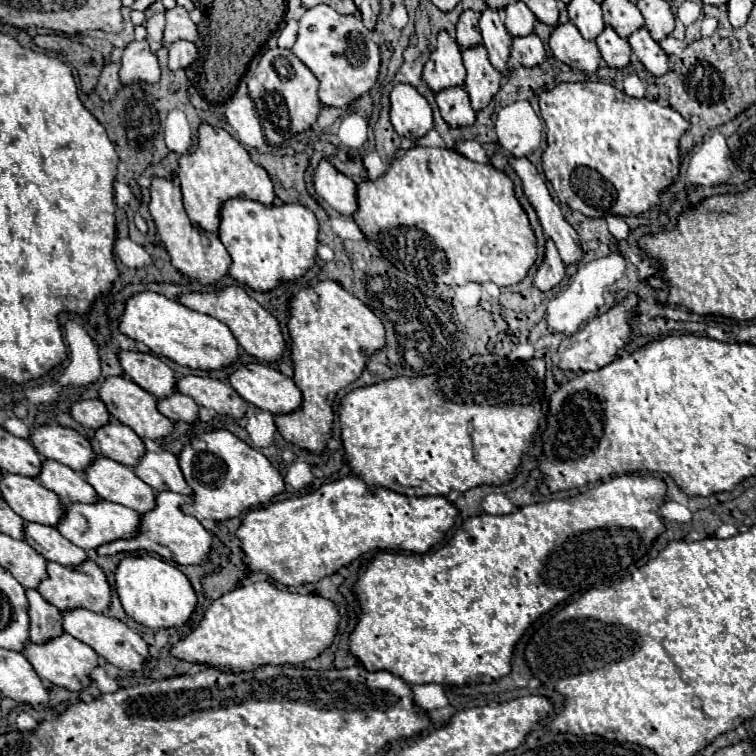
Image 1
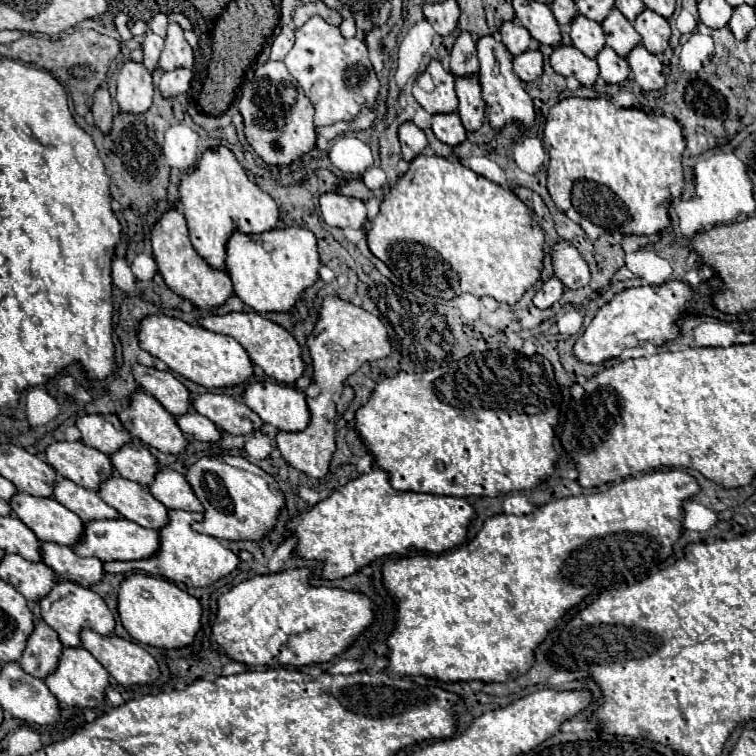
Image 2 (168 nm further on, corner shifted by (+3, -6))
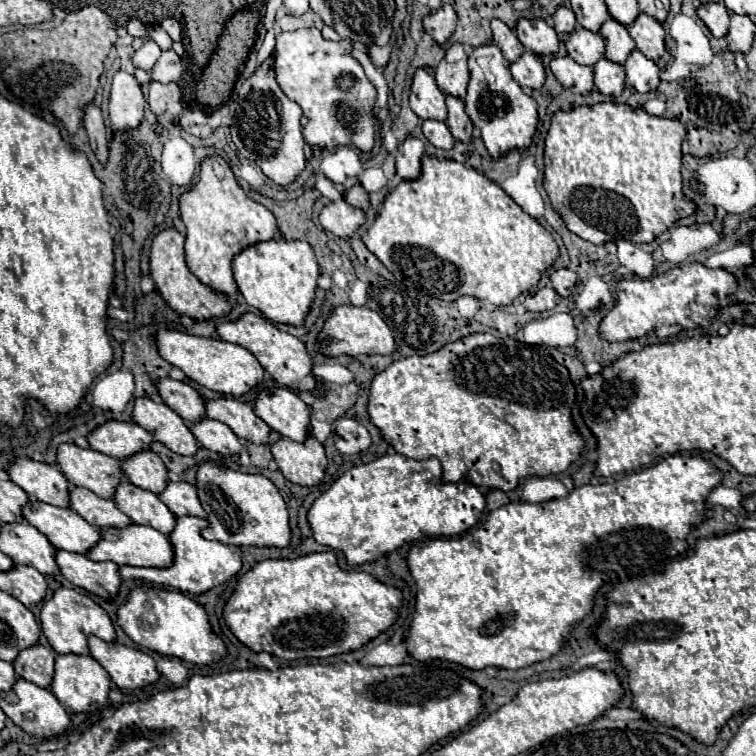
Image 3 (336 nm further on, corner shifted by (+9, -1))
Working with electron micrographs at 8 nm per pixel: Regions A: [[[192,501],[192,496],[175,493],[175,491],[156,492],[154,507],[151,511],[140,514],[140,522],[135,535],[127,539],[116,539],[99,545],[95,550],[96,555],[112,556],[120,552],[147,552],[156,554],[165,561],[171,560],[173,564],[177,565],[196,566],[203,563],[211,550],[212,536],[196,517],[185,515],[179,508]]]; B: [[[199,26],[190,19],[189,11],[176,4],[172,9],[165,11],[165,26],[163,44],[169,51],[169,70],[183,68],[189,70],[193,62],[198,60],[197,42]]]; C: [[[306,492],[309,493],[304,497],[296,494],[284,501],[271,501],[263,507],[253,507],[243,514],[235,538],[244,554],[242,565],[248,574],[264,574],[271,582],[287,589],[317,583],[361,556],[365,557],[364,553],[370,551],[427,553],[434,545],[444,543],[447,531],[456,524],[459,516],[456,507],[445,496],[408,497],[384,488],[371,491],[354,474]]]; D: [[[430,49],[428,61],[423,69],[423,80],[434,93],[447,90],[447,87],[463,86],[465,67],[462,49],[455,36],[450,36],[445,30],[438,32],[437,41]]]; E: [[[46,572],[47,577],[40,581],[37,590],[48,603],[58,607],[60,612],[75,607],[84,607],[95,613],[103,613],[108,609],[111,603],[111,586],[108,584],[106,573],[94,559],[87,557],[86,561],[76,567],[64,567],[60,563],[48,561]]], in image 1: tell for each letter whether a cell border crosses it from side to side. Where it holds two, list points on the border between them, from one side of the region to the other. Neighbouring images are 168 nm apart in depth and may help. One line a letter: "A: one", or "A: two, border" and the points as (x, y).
A: one
B: two, border (195, 43), (179, 38), (167, 46)
C: one
D: one
E: one

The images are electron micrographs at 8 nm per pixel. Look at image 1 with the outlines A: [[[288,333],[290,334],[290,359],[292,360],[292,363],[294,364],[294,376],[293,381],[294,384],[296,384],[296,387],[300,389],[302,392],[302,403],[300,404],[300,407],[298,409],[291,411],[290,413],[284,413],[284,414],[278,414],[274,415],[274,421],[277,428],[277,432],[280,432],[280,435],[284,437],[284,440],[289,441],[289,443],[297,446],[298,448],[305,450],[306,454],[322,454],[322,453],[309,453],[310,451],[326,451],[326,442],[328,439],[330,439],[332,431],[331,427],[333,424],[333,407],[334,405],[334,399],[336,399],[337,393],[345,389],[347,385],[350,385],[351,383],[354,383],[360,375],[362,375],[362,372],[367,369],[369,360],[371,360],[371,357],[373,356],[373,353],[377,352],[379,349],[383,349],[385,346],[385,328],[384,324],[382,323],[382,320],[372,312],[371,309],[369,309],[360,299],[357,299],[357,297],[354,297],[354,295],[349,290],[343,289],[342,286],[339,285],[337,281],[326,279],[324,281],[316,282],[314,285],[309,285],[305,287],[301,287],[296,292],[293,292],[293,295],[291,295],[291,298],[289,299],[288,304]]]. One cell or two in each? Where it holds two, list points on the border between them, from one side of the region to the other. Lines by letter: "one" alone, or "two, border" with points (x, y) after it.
A: one

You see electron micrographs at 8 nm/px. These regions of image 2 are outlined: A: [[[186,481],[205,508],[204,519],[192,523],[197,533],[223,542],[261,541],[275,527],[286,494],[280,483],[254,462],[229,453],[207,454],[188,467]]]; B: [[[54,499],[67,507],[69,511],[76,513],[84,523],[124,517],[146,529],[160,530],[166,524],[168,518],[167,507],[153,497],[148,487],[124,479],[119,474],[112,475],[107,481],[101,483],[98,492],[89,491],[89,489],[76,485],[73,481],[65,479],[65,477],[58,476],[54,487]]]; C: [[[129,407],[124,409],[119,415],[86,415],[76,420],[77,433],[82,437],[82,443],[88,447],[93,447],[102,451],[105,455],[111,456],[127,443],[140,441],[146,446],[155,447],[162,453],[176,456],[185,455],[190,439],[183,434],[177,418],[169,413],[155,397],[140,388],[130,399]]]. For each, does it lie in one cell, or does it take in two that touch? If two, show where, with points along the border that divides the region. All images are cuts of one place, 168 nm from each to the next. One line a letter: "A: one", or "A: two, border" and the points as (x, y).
A: one
B: two, border (98, 492), (109, 505), (121, 516)
C: two, border (118, 415), (120, 423), (137, 440)

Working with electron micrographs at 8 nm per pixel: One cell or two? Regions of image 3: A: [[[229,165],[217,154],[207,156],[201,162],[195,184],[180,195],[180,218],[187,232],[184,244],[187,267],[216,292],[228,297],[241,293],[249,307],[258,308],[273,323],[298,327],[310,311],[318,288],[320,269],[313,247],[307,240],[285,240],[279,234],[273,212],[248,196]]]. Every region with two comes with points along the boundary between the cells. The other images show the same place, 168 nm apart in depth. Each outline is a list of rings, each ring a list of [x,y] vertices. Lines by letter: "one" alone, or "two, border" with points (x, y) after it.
A: two, border (278, 234), (269, 239), (256, 241), (243, 247), (231, 259), (231, 270), (238, 291)

